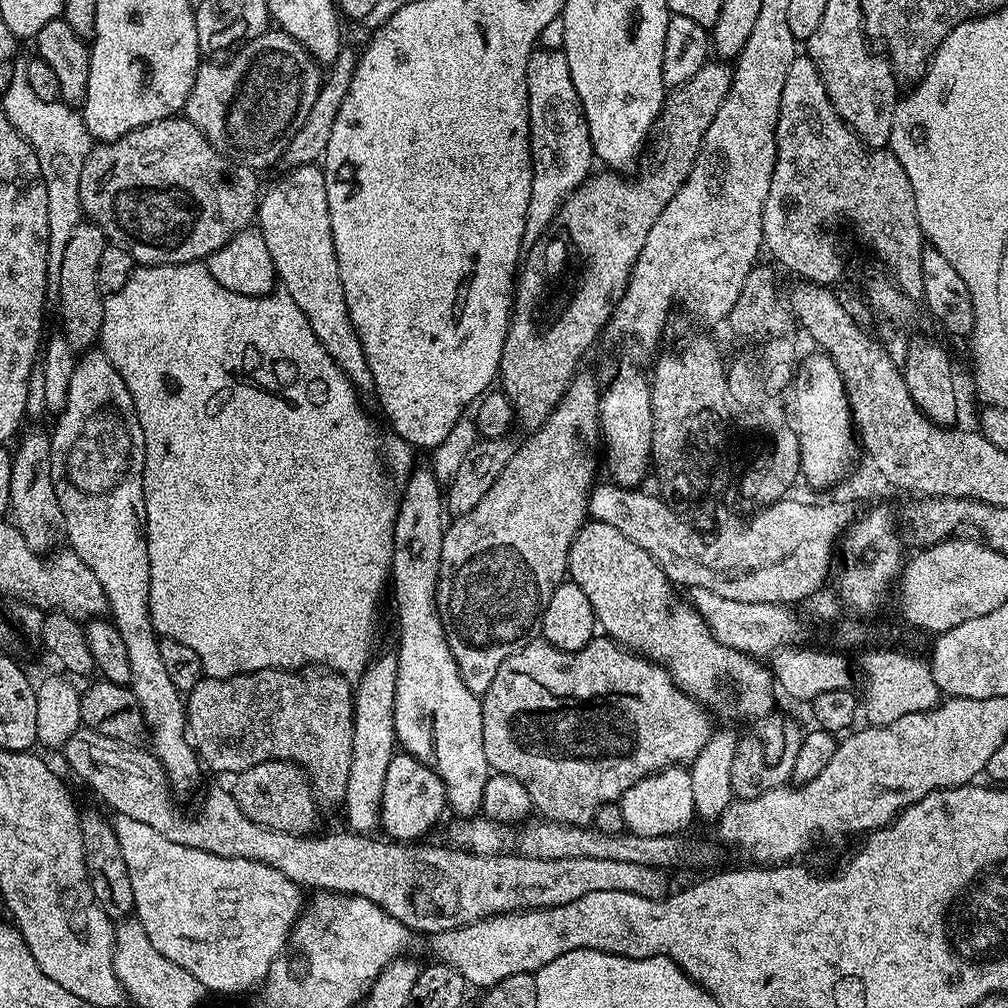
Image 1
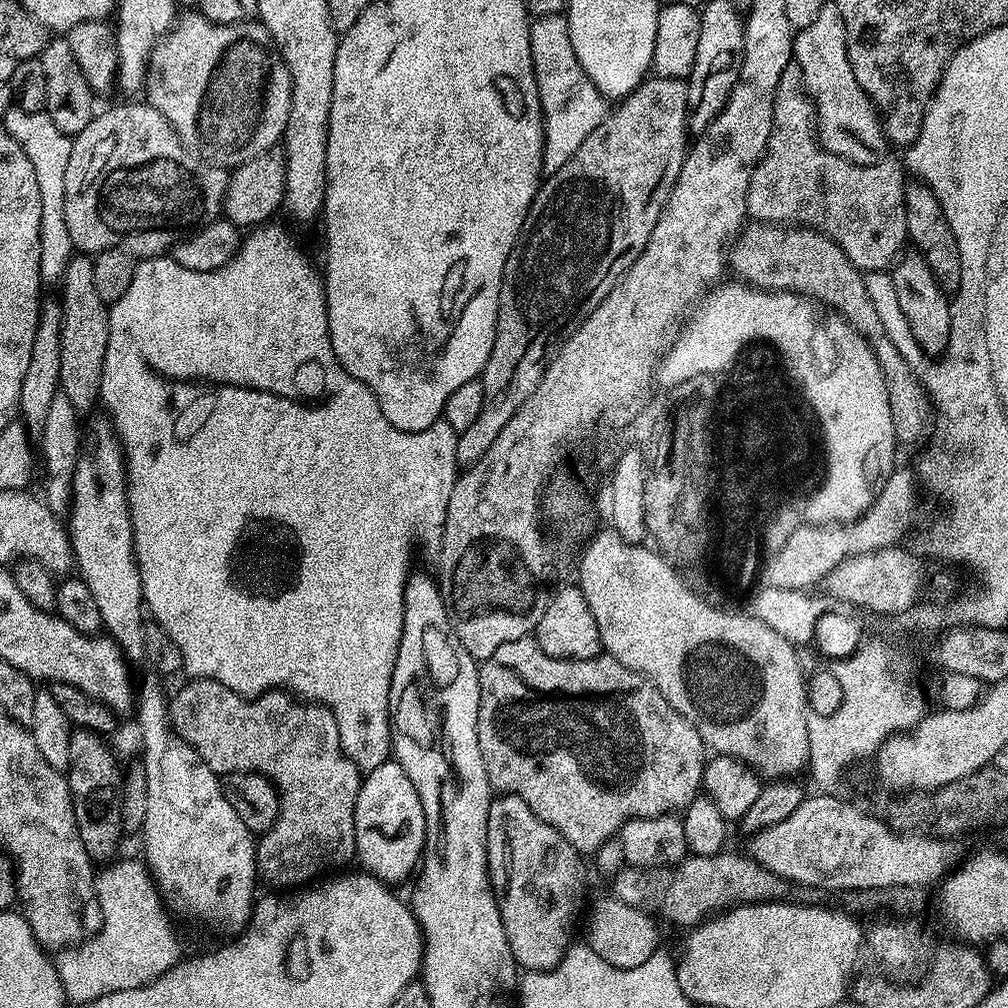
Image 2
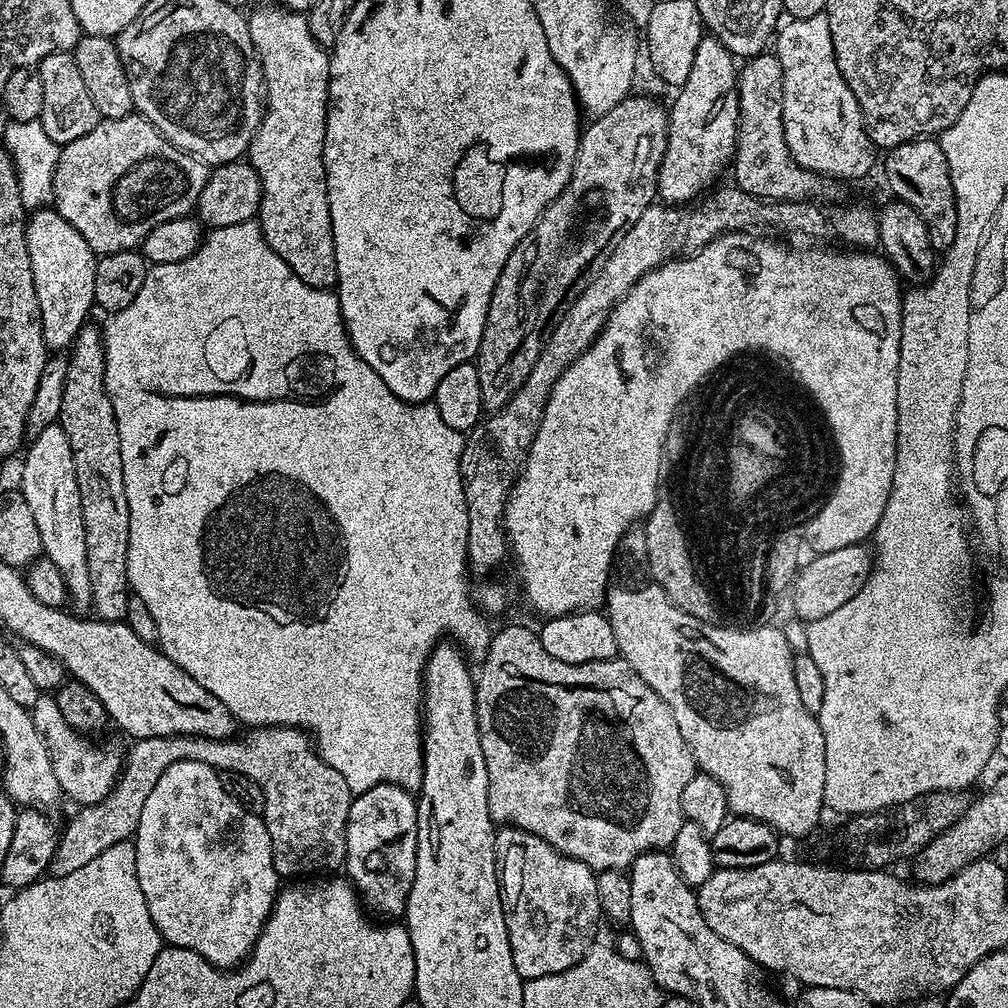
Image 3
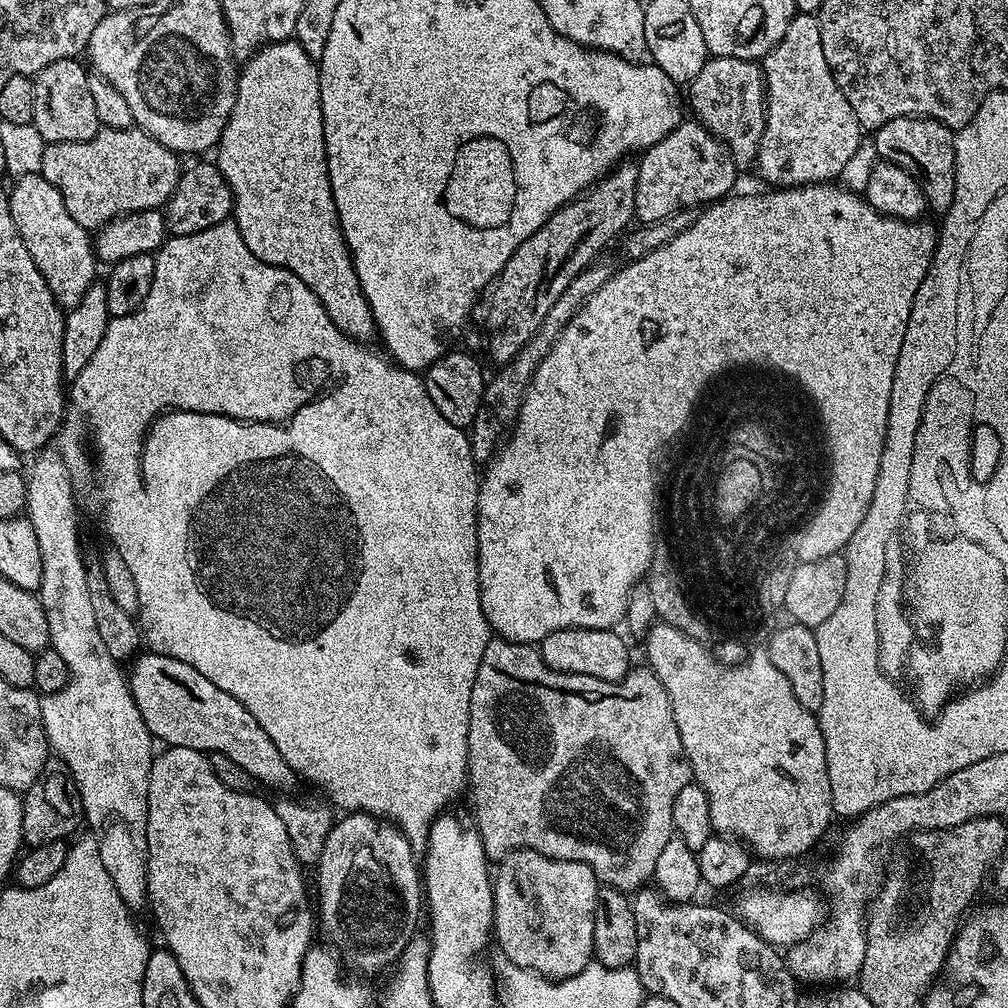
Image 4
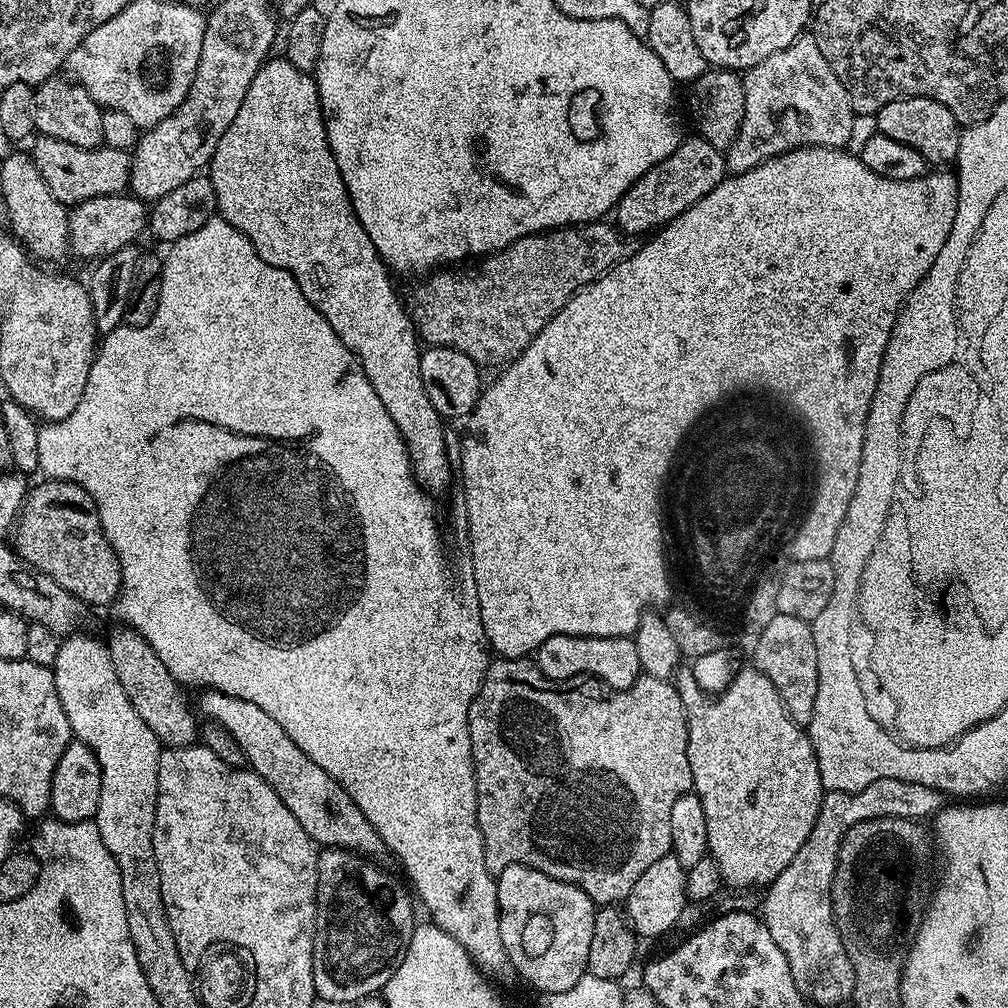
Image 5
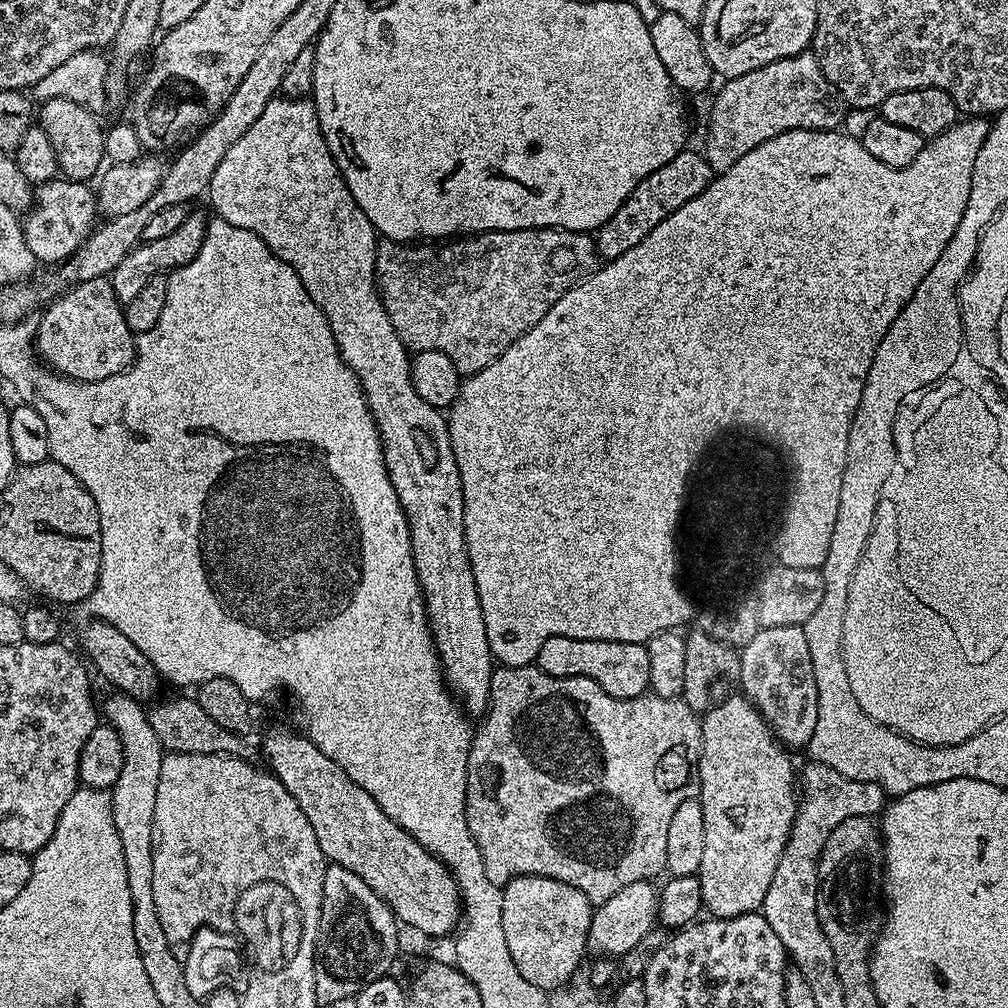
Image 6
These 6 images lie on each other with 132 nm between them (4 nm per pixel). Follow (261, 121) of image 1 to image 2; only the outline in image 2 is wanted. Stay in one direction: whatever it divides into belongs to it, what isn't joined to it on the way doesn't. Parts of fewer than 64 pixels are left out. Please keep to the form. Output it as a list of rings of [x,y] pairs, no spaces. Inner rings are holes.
[[[192,10],[179,17],[178,23],[172,31],[152,49],[152,55],[148,57],[148,79],[146,81],[146,100],[158,109],[174,126],[174,130],[180,136],[180,141],[188,147],[188,151],[196,153],[202,160],[207,160],[210,164],[219,164],[221,166],[235,166],[244,164],[248,160],[253,160],[258,154],[273,151],[281,143],[284,131],[288,125],[288,119],[292,116],[292,75],[290,70],[283,64],[278,63],[278,53],[276,44],[267,28],[259,22],[245,22],[242,24],[212,24],[198,10]],[[277,64],[276,76],[268,80],[268,96],[272,101],[268,104],[268,132],[260,132],[260,95],[264,92],[264,79],[268,76],[268,68]]]

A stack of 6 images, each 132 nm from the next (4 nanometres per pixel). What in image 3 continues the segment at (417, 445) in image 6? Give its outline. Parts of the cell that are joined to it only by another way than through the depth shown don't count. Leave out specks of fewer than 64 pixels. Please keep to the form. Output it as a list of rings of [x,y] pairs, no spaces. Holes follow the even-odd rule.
[[[283,7],[260,8],[248,16],[248,39],[256,47],[260,59],[260,72],[264,75],[264,92],[268,95],[268,109],[256,128],[256,136],[249,139],[247,163],[260,175],[262,198],[258,213],[258,226],[270,250],[298,274],[302,284],[325,290],[335,289],[336,263],[334,238],[328,205],[326,166],[324,165],[324,135],[328,113],[328,61],[329,53],[321,48],[308,29],[307,15]]]

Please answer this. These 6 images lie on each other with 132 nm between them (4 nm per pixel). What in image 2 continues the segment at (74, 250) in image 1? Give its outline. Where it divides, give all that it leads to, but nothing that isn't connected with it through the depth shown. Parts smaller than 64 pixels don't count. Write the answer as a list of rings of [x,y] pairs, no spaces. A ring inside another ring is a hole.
[[[76,254],[68,261],[62,289],[64,300],[62,307],[62,370],[60,371],[59,391],[78,410],[92,408],[100,400],[102,370],[106,364],[106,346],[110,342],[109,305],[98,298],[98,289],[94,286],[93,257],[88,254]]]

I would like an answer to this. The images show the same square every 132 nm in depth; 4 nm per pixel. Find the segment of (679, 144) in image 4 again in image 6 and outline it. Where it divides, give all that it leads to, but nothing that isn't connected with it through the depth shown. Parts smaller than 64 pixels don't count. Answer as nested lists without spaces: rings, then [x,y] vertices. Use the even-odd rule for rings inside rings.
[[[685,150],[670,158],[666,166],[654,170],[654,174],[638,182],[638,186],[628,195],[626,202],[622,202],[622,206],[614,210],[610,219],[601,228],[596,229],[594,239],[597,257],[607,262],[626,254],[626,250],[634,250],[634,246],[638,246],[638,242],[642,242],[642,238],[646,238],[646,234],[650,234],[650,230],[658,226],[658,222],[674,214],[678,206],[686,206],[690,198],[698,198],[698,194],[702,194],[702,190],[710,186],[713,178],[712,167],[699,151]]]

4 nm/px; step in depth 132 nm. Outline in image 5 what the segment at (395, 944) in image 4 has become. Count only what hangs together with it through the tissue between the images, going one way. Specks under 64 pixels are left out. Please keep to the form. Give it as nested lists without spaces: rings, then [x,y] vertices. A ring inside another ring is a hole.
[[[324,848],[318,855],[312,973],[321,1001],[355,1005],[379,993],[390,982],[390,974],[398,970],[406,946],[410,946],[412,930],[418,923],[412,913],[413,897],[403,883],[400,885],[376,863],[346,848]]]

